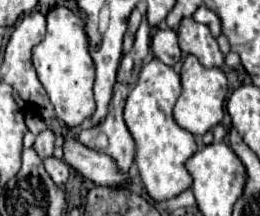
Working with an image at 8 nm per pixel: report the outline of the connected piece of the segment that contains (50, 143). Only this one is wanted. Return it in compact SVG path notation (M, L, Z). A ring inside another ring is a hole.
M50 129L42 131L42 133L36 137L34 149L38 151L38 155L40 155L42 159L46 159L46 157L52 155L52 151L54 151L54 139L56 139L56 135L54 135Z

